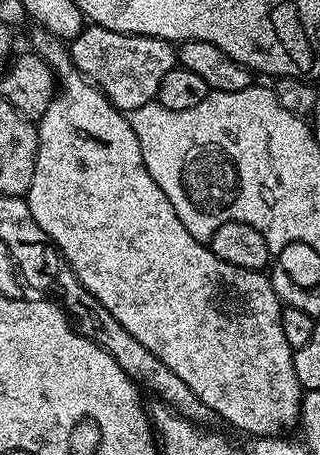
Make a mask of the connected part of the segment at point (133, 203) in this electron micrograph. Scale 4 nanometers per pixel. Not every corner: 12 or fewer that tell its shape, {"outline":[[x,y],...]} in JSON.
{"outline":[[34,34],[35,223],[227,424],[301,416],[283,302],[151,179],[128,116]]}

